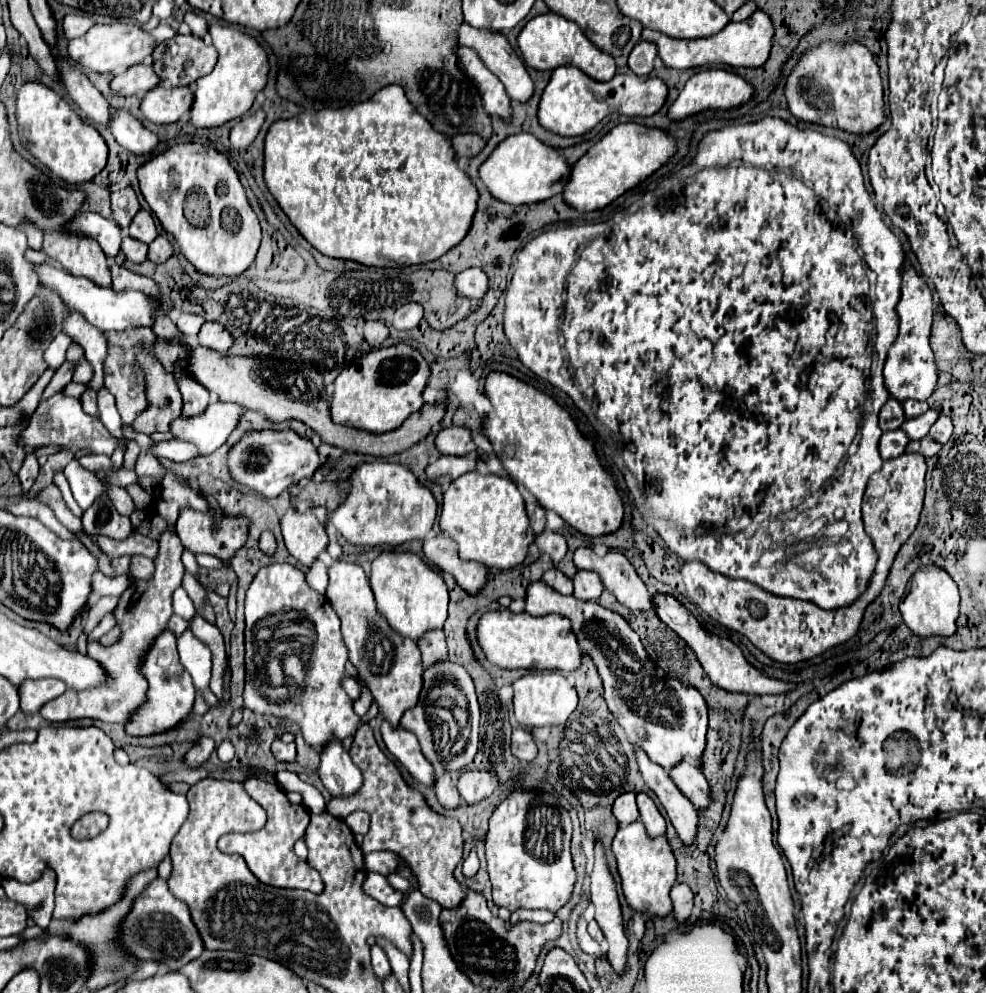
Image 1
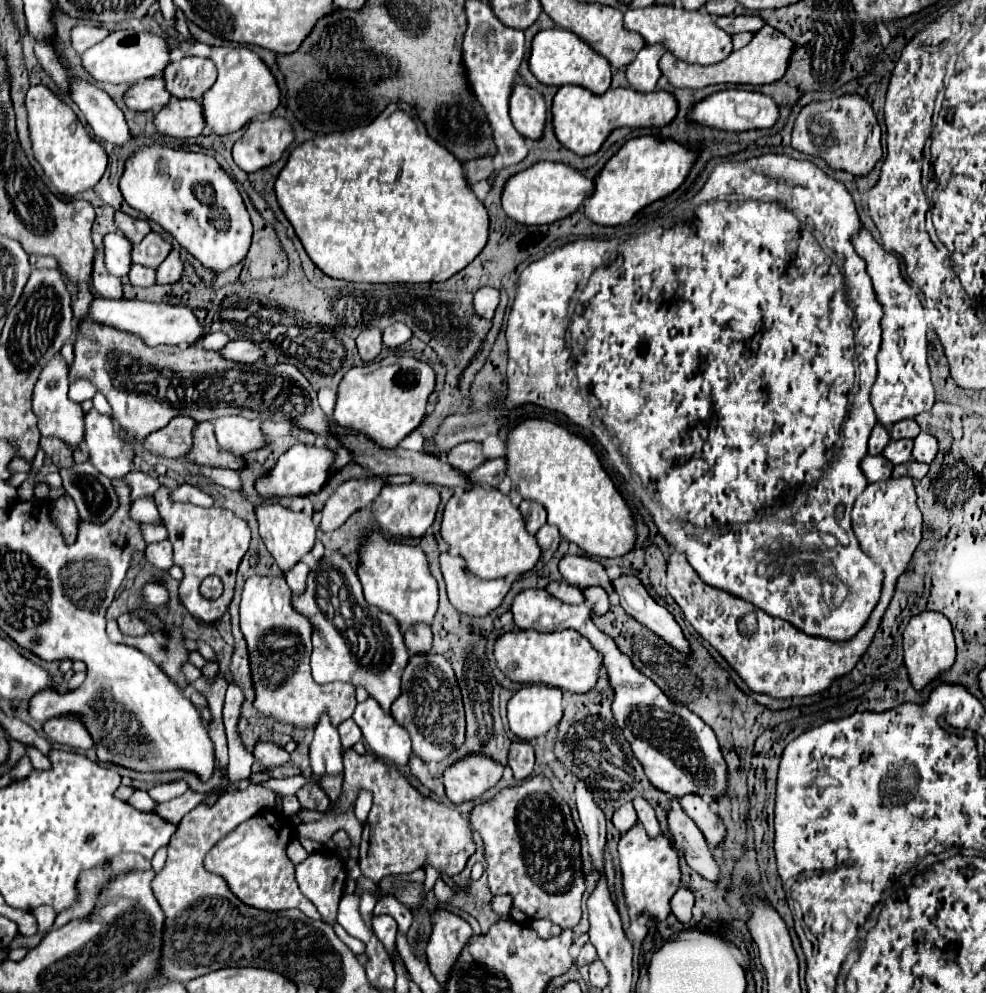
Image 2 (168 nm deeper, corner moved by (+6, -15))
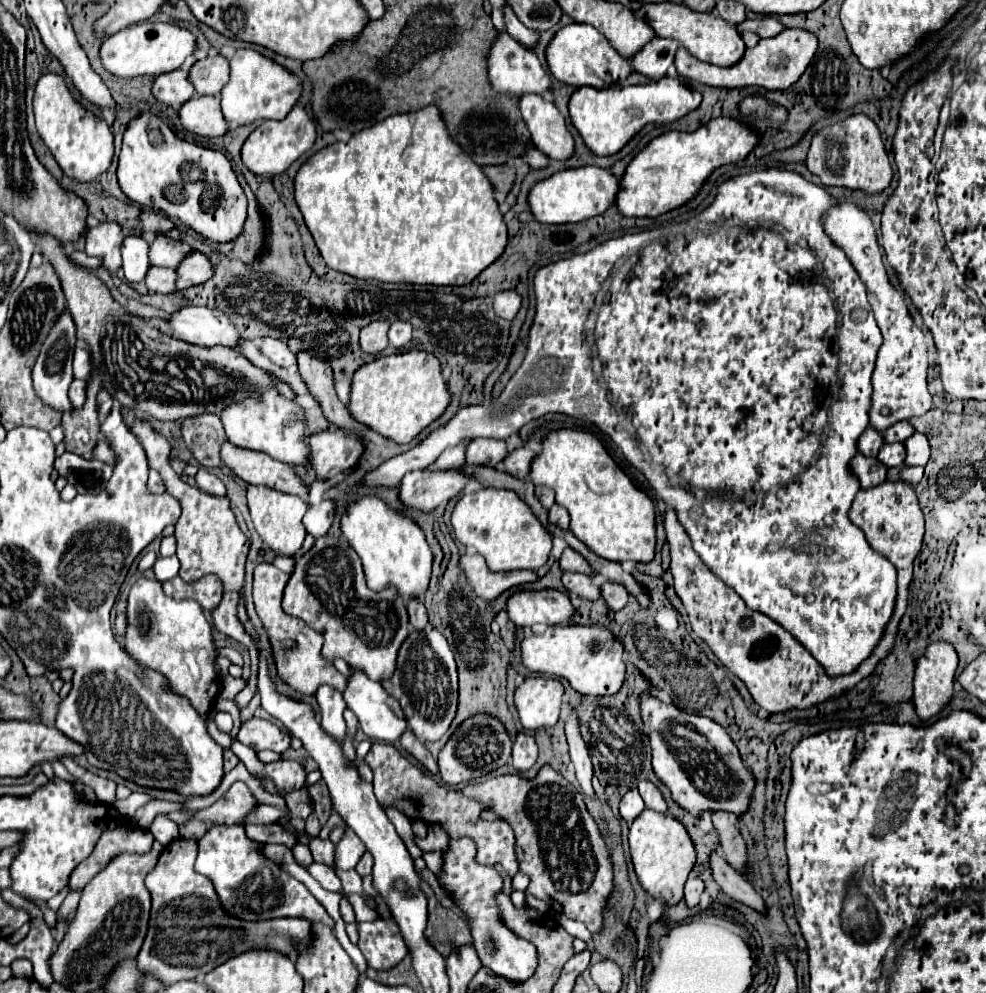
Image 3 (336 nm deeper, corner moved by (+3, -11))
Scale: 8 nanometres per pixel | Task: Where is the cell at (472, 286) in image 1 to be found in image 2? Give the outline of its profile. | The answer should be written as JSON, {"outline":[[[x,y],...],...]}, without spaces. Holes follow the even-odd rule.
{"outline":[[[479,288],[473,296],[473,308],[479,316],[485,316],[487,320],[493,318],[493,312],[499,304],[499,292],[495,288]]]}

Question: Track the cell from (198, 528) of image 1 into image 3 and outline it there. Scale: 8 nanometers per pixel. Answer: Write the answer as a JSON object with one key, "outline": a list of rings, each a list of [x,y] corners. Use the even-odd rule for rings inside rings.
{"outline":[[[134,418],[132,422],[128,422],[128,426],[136,434],[140,444],[144,446],[150,468],[156,468],[160,472],[160,476],[162,476],[162,480],[168,488],[168,494],[172,494],[182,506],[182,516],[176,522],[176,540],[178,540],[176,556],[180,558],[180,564],[182,564],[180,566],[180,578],[186,580],[186,582],[194,582],[194,580],[202,578],[204,574],[210,574],[210,572],[216,574],[224,582],[224,598],[222,598],[220,606],[212,612],[214,624],[226,636],[230,636],[234,640],[242,640],[242,644],[246,644],[250,650],[254,650],[250,636],[246,636],[242,624],[236,618],[238,592],[244,584],[244,562],[246,562],[246,554],[248,554],[248,538],[238,528],[236,518],[230,510],[228,498],[210,496],[206,492],[200,492],[196,486],[190,486],[190,484],[182,482],[180,476],[176,476],[176,472],[170,466],[170,444],[168,444],[168,440],[162,434],[158,434],[150,426],[150,422]]]}

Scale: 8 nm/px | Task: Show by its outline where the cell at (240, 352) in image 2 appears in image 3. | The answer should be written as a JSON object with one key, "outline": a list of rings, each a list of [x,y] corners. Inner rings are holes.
{"outline":[[[264,338],[264,344],[260,348],[272,362],[276,362],[278,366],[294,366],[296,364],[296,354],[290,352],[290,348],[286,346],[286,342],[276,340],[276,338]]]}

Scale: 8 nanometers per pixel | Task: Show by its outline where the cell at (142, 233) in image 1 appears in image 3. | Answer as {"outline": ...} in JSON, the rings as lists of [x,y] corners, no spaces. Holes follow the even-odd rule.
{"outline":[[[156,236],[154,242],[150,244],[150,262],[154,266],[164,266],[164,268],[174,268],[176,264],[180,264],[180,260],[184,260],[184,256],[188,256],[188,252],[192,252],[192,246],[168,236]]]}

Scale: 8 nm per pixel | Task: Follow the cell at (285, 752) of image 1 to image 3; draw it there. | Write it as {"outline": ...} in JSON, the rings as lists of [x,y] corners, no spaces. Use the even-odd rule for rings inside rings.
{"outline":[[[260,718],[242,722],[238,740],[252,750],[274,750],[278,754],[284,754],[290,748],[290,734],[286,730],[280,730],[276,724]]]}

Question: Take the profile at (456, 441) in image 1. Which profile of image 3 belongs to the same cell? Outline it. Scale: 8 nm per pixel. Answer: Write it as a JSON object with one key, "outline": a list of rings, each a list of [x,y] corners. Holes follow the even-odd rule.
{"outline":[[[474,438],[466,448],[466,464],[472,466],[500,466],[508,454],[506,442],[492,438]]]}

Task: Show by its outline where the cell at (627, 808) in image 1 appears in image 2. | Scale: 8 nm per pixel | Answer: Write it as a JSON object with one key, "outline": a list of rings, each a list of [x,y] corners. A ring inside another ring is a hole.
{"outline":[[[623,804],[615,814],[613,814],[613,826],[625,834],[629,828],[633,828],[637,822],[637,814],[635,814],[635,808],[633,804]]]}

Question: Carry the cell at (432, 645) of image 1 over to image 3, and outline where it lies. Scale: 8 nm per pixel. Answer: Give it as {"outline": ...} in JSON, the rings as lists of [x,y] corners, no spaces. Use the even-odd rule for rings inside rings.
{"outline":[[[408,600],[408,616],[410,616],[410,624],[416,630],[424,630],[424,626],[428,624],[428,614],[422,600]]]}

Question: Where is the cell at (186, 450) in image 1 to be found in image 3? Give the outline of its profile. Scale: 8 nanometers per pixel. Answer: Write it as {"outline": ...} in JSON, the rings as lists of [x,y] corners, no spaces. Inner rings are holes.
{"outline":[[[248,486],[248,506],[256,532],[272,550],[276,550],[282,556],[292,556],[302,546],[306,536],[302,516],[308,510],[308,504],[302,498],[272,490],[268,486]]]}

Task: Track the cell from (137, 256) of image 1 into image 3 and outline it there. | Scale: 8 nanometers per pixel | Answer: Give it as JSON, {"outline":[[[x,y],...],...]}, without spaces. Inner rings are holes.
{"outline":[[[152,266],[146,276],[146,286],[150,292],[158,292],[158,294],[176,292],[176,270]]]}

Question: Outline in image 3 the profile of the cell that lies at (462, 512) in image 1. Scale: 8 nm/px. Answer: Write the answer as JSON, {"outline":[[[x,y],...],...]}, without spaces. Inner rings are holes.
{"outline":[[[480,488],[478,492],[464,494],[452,512],[452,526],[458,542],[482,554],[492,572],[538,570],[546,564],[552,550],[550,532],[532,514],[528,504],[508,490]]]}

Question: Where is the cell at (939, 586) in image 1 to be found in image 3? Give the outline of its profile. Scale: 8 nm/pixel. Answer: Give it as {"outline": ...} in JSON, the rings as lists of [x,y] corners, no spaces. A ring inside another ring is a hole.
{"outline":[[[934,642],[916,664],[914,708],[920,720],[940,714],[954,694],[958,656],[952,644]]]}

